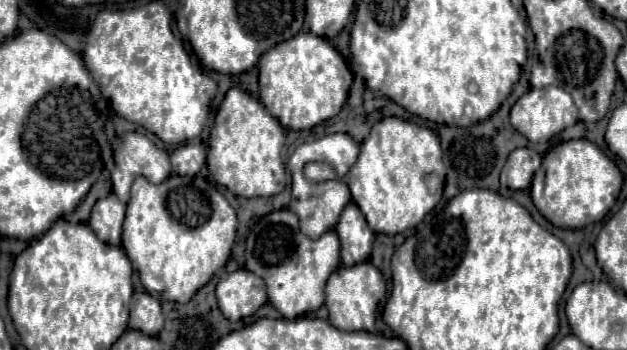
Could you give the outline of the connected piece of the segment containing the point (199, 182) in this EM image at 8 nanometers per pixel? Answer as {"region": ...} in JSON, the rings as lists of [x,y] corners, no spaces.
{"region":[[[169,176],[161,184],[137,178],[123,224],[123,248],[149,294],[185,304],[231,256],[237,216],[225,196],[201,176]]]}

